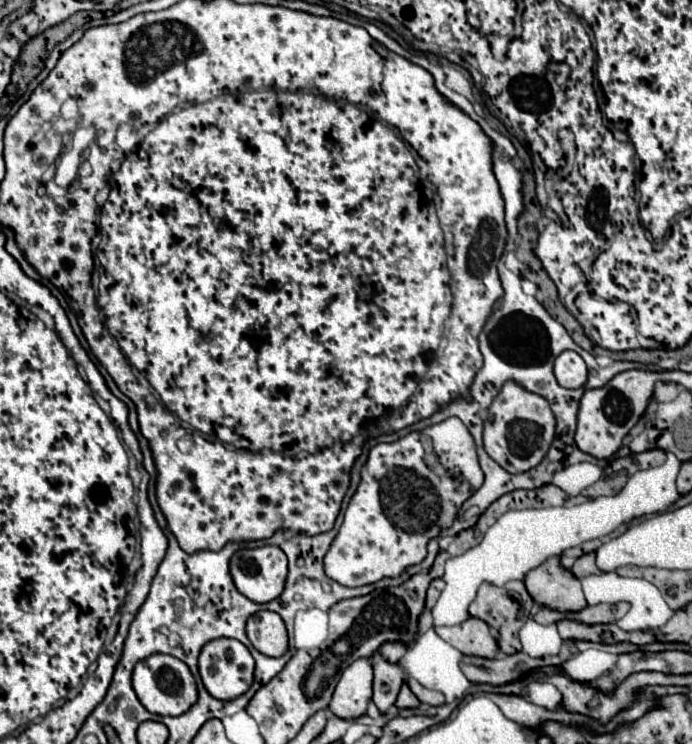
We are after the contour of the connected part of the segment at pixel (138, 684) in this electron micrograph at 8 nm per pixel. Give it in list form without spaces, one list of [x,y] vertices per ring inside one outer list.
[[[153,654],[141,660],[133,670],[133,690],[141,704],[159,716],[181,716],[197,702],[197,686],[191,670],[179,658],[169,654]]]

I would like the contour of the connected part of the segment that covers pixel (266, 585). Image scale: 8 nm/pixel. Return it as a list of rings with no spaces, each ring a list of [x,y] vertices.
[[[277,546],[245,548],[231,558],[231,576],[241,594],[257,604],[283,594],[287,580],[287,556]]]

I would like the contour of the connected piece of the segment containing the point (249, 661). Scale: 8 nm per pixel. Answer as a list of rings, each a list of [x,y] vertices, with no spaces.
[[[217,638],[203,646],[199,656],[199,674],[207,692],[223,702],[231,702],[245,694],[255,678],[255,660],[251,652],[233,638]]]

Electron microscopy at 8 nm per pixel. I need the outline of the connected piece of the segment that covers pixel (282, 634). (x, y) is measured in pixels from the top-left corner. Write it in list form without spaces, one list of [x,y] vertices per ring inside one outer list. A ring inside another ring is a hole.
[[[261,610],[247,620],[247,636],[251,644],[265,656],[279,658],[289,648],[289,636],[279,614]]]

